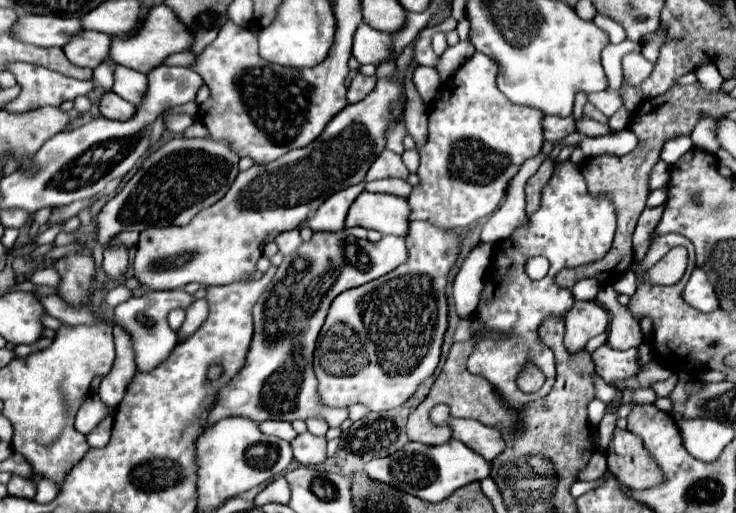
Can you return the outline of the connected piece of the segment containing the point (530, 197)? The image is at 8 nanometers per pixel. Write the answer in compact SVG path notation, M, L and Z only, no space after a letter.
M546 159L540 165L540 169L536 171L536 175L532 175L530 181L526 183L526 211L528 211L528 215L534 215L540 209L540 195L542 195L542 189L548 179L550 179L550 159Z

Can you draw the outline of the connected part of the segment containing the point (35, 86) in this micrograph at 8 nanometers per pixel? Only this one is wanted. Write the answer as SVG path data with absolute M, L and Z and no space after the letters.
M10 63L6 67L18 81L20 85L20 95L16 97L16 101L12 103L12 111L16 113L24 113L24 111L30 111L30 109L36 109L36 107L44 107L44 105L52 105L52 107L58 107L62 105L64 101L74 101L76 97L80 95L88 95L90 91L94 89L104 89L104 91L110 91L112 89L112 63L102 63L94 69L94 77L92 79L86 79L86 81L76 81L72 77L66 77L66 75L58 75L56 71L52 69L44 69L44 67L36 67L36 65L30 65L30 63Z

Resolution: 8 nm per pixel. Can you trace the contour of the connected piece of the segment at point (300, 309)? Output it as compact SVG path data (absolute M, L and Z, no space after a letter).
M316 231L308 243L302 243L294 253L286 255L282 265L276 271L276 277L264 291L264 295L254 305L254 339L246 357L246 365L242 371L218 393L216 405L210 411L208 425L214 425L216 421L232 415L250 417L254 421L266 421L266 419L280 419L280 421L296 421L296 419L308 419L314 415L324 415L330 427L338 427L342 421L348 419L348 409L324 409L316 397L318 381L312 371L312 353L316 337L324 325L326 313L330 309L330 303L334 297L338 297L342 291L360 287L368 281L374 281L398 265L406 261L406 245L404 237L398 235L386 235L378 243L370 243L366 239L356 239L348 235L346 231Z

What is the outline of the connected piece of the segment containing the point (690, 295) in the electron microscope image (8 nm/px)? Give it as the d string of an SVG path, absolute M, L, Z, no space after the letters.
M698 267L692 271L690 281L684 287L684 301L688 305L692 305L698 311L716 311L718 309L718 301L716 301L716 293L712 283L708 281L708 277L704 275L704 271L700 271Z

